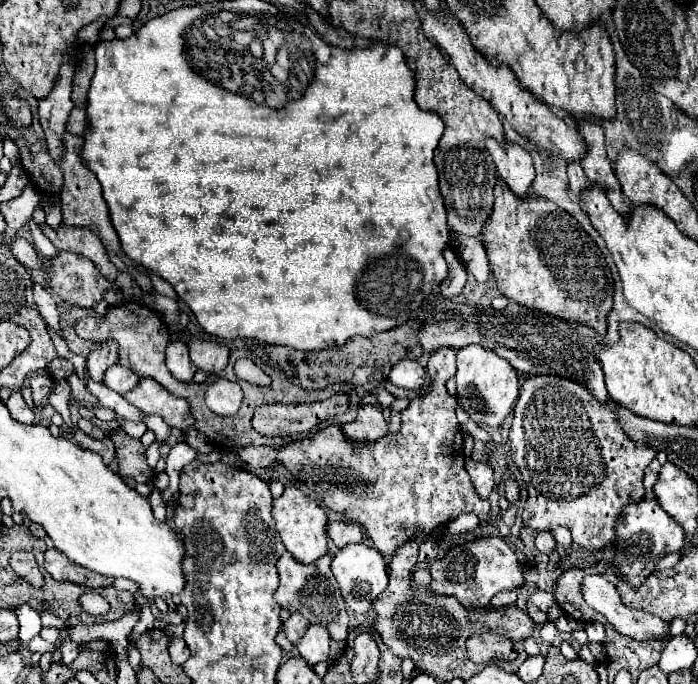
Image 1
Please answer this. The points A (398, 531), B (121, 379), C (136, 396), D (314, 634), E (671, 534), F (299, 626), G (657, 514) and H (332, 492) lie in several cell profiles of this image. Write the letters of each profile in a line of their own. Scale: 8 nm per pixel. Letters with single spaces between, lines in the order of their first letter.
A H
B
C
D
E G
F

